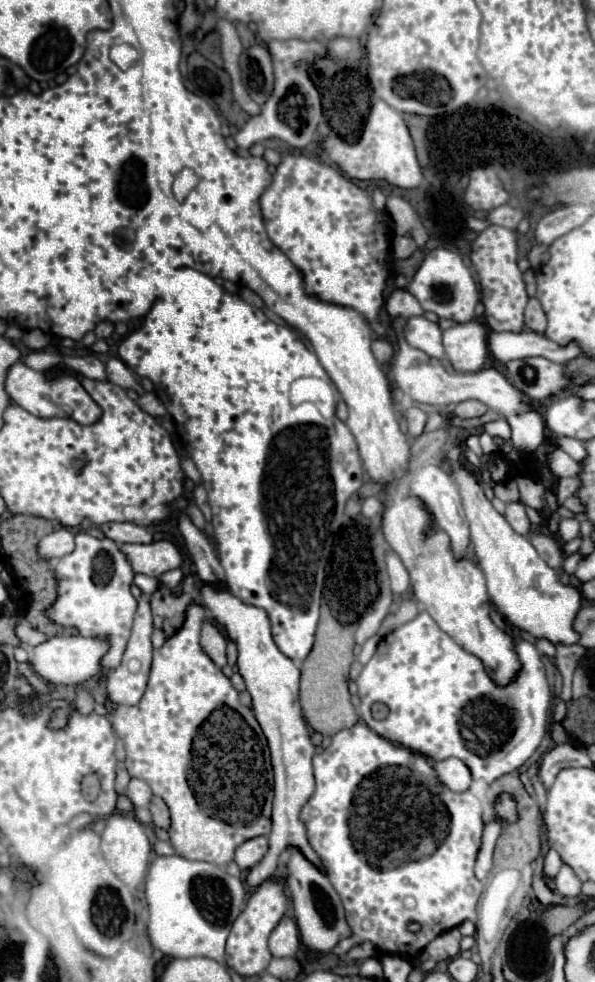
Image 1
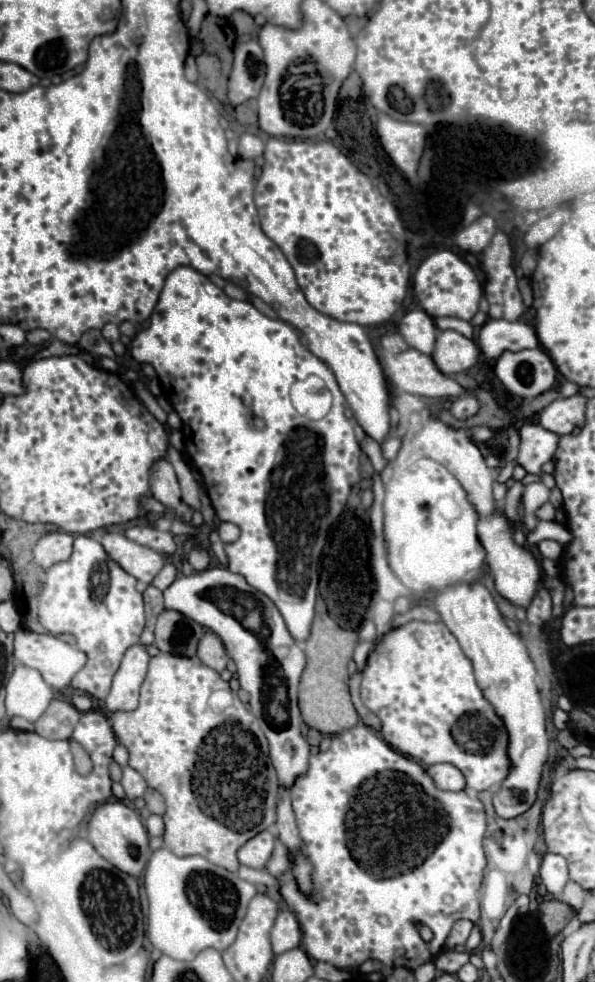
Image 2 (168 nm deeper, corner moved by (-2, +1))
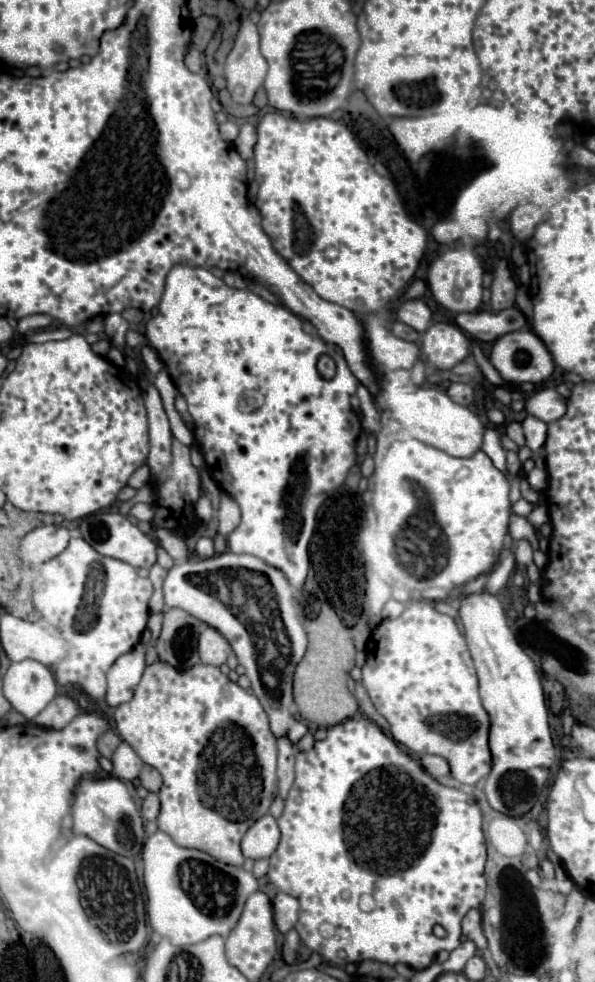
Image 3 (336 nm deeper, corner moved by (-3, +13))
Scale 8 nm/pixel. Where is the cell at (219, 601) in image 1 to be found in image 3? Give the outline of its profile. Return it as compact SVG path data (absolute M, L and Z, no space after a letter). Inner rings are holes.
M220 553L210 559L194 559L180 565L174 565L168 571L168 577L164 581L164 601L168 607L180 607L188 611L192 617L208 623L210 627L218 629L234 649L238 663L246 669L246 675L252 683L254 695L260 699L264 711L270 719L270 729L276 737L290 737L292 743L300 741L308 727L300 721L296 721L290 713L292 705L292 675L296 669L296 663L306 653L306 631L298 619L296 613L296 601L294 601L294 587L288 583L286 575L264 563L262 559L254 555L236 555L236 553Z

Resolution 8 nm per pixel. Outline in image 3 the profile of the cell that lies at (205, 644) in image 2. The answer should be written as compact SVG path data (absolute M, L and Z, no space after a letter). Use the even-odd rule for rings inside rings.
M206 627L200 633L200 641L198 641L198 653L200 653L200 661L204 665L214 665L220 667L222 663L226 663L228 655L232 653L230 643L212 627Z

